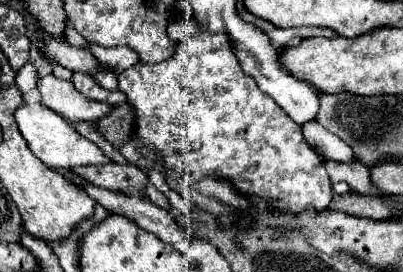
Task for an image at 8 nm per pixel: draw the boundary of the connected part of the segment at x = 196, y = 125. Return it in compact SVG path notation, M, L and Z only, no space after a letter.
M201 28L199 36L183 38L177 44L177 52L171 60L165 60L161 64L135 64L127 68L125 72L119 72L119 90L127 96L129 104L135 108L137 114L137 128L135 136L131 142L121 146L121 154L141 170L155 168L161 170L161 166L141 158L139 148L151 148L157 154L163 156L165 164L179 170L183 178L179 182L173 182L167 178L167 184L177 190L183 198L191 198L195 206L207 208L209 212L217 214L223 226L233 226L231 216L227 206L217 204L217 200L199 196L195 188L191 188L191 180L197 182L201 176L207 174L217 174L221 178L227 178L233 182L237 192L243 194L257 194L261 198L273 200L277 208L289 210L293 214L303 212L305 208L315 208L315 210L327 210L333 190L331 182L327 178L327 172L323 168L323 158L303 140L301 126L295 124L279 106L277 102L263 94L255 80L251 76L243 74L239 68L239 62L235 60L231 42L223 34L209 34L205 28Z

